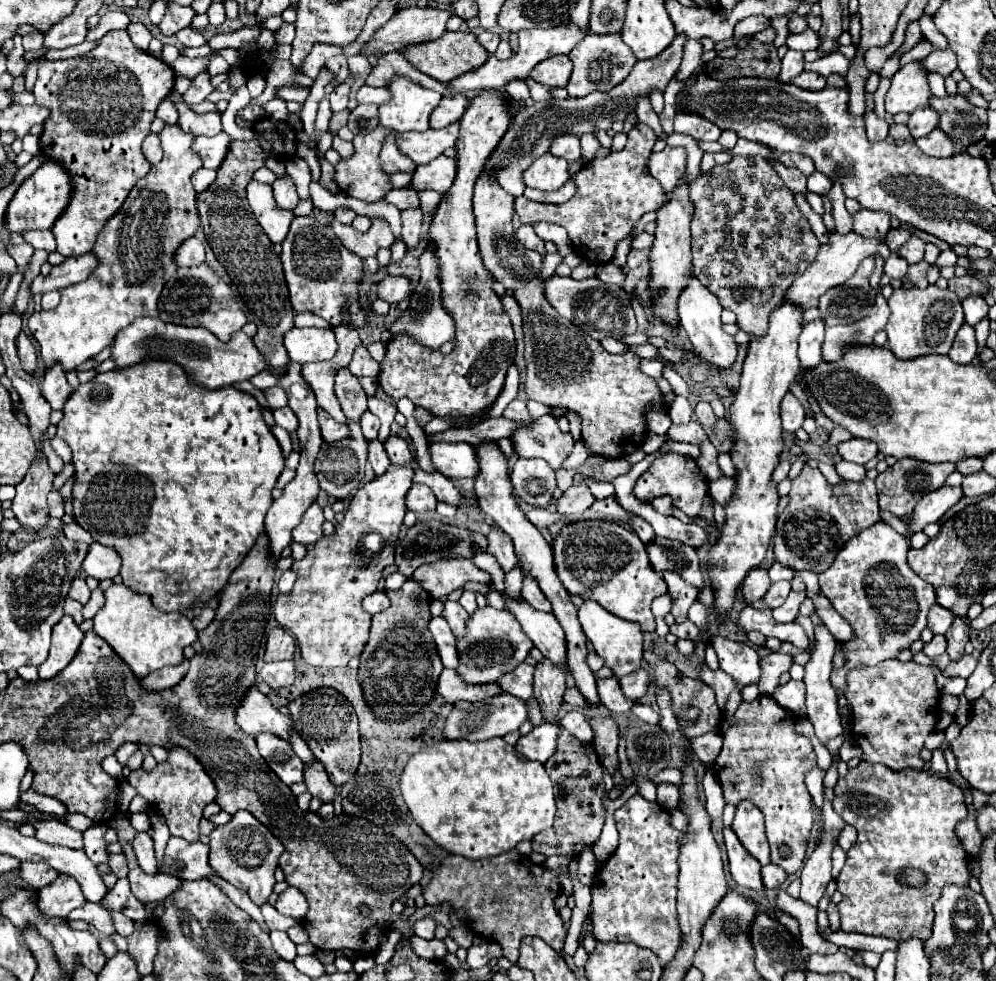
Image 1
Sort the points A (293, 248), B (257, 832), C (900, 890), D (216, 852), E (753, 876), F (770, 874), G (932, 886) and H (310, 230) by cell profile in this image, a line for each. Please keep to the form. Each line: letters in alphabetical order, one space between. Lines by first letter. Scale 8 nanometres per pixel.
A H
B D
C G
E
F

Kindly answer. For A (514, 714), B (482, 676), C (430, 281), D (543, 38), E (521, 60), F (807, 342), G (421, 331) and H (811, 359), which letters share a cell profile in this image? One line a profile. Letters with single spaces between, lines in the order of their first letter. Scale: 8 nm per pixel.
A
B
C G
D E
F H

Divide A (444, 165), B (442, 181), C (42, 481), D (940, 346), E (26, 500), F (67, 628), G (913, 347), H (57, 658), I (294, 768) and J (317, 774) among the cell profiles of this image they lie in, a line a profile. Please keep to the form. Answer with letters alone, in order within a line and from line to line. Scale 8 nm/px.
A B
C E
D G
F H
I
J

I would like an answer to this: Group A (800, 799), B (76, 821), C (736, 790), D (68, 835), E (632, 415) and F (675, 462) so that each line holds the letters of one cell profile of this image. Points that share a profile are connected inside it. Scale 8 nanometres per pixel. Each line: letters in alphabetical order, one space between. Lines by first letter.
A C
B
D
E
F

